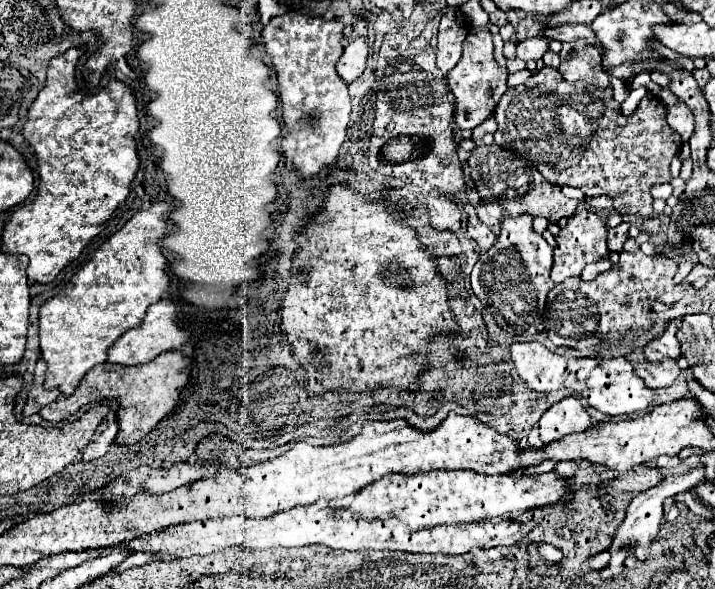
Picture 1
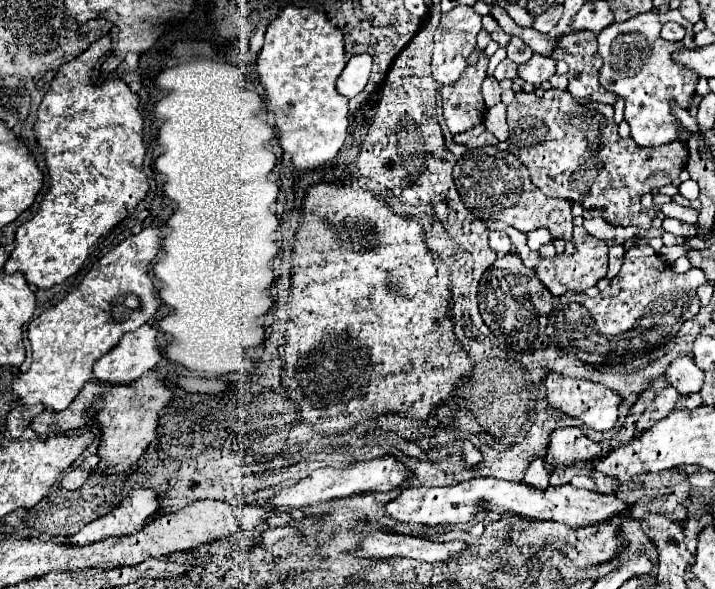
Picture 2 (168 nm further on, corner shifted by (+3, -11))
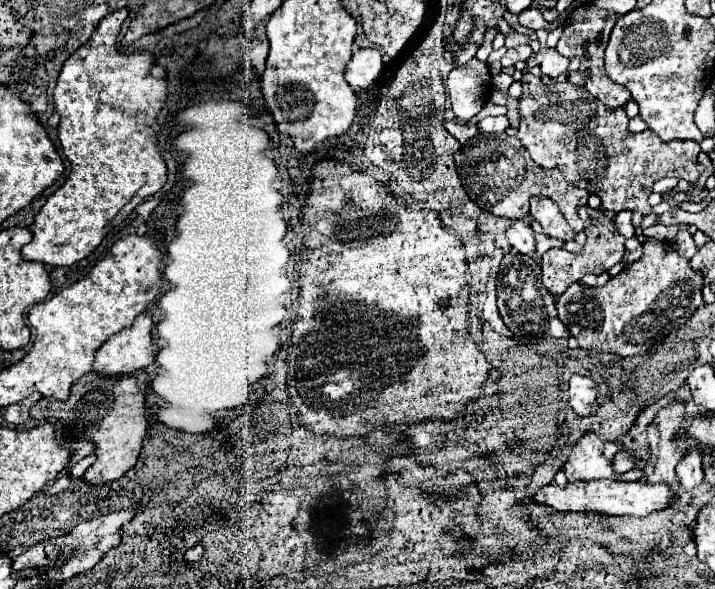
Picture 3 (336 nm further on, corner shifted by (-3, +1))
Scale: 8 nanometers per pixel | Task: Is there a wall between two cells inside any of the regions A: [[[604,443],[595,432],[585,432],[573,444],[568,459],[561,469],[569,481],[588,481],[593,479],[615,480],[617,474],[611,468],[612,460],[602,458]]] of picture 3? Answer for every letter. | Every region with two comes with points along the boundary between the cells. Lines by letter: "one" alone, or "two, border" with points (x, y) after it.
A: one

